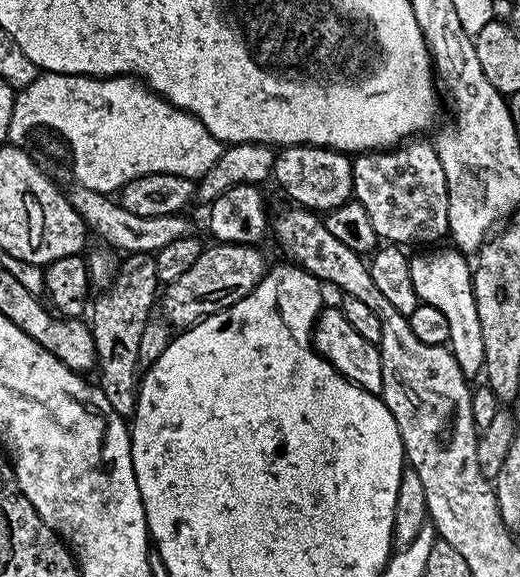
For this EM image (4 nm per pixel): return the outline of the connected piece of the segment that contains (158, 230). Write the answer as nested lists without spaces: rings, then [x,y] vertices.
[[[78,186],[75,189],[75,191],[68,192],[70,205],[81,215],[83,221],[88,225],[88,230],[92,234],[97,233],[107,244],[123,250],[124,254],[154,254],[174,239],[196,234],[194,223],[189,221],[185,215],[147,217],[134,215],[131,211],[126,211],[120,202],[113,203],[114,200],[108,194],[83,186]]]

